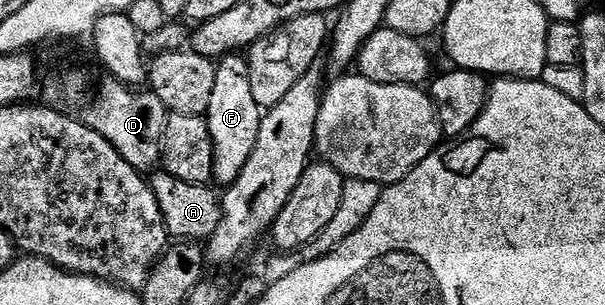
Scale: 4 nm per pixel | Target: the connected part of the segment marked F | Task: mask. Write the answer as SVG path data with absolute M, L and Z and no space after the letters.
M239 54L223 57L215 66L213 98L209 98L209 110L205 117L213 142L213 180L216 185L232 184L237 174L245 170L245 162L249 162L249 154L253 154L257 130L263 118L264 113L257 106L253 89L249 87L249 66L246 59Z

